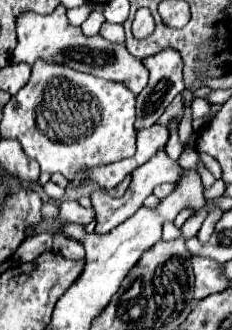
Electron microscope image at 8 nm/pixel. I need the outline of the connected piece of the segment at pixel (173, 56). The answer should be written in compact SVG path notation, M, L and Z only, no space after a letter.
M164 49L146 57L144 65L150 71L150 81L136 97L136 131L156 125L172 99L184 91L182 57L178 51Z

